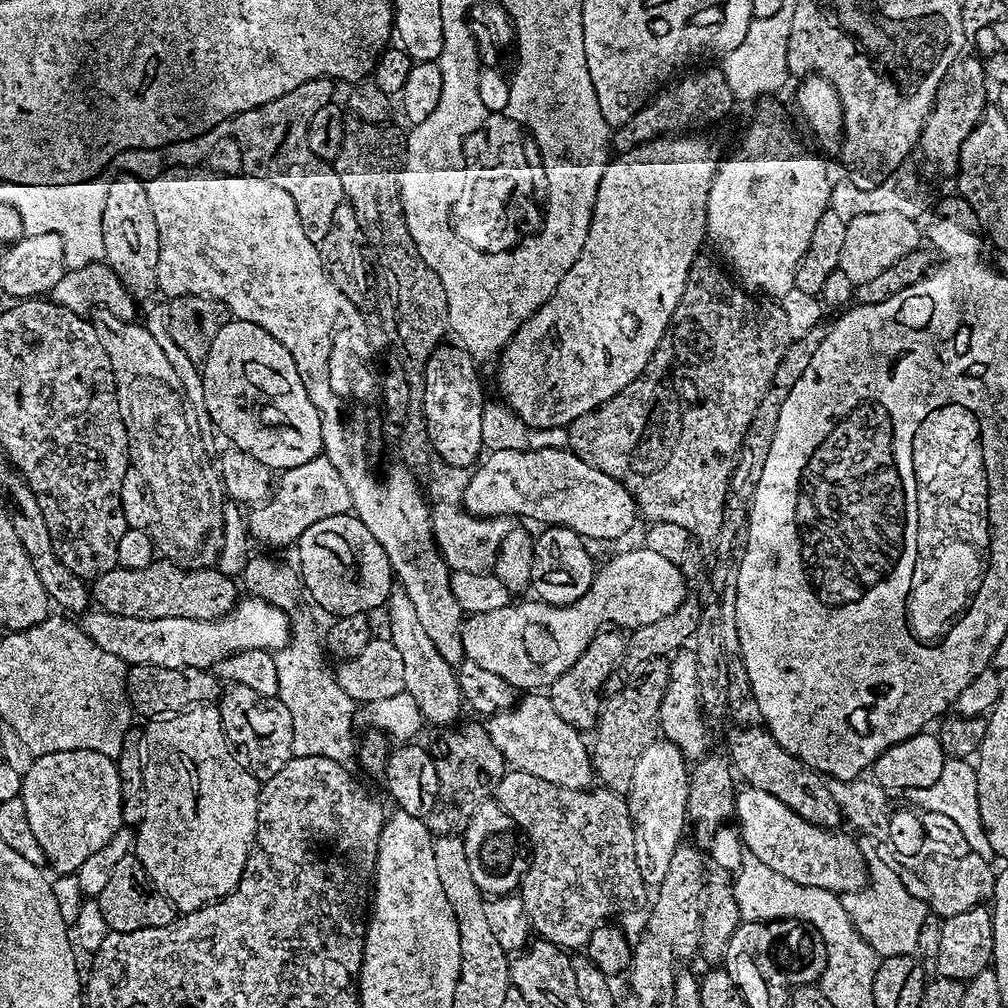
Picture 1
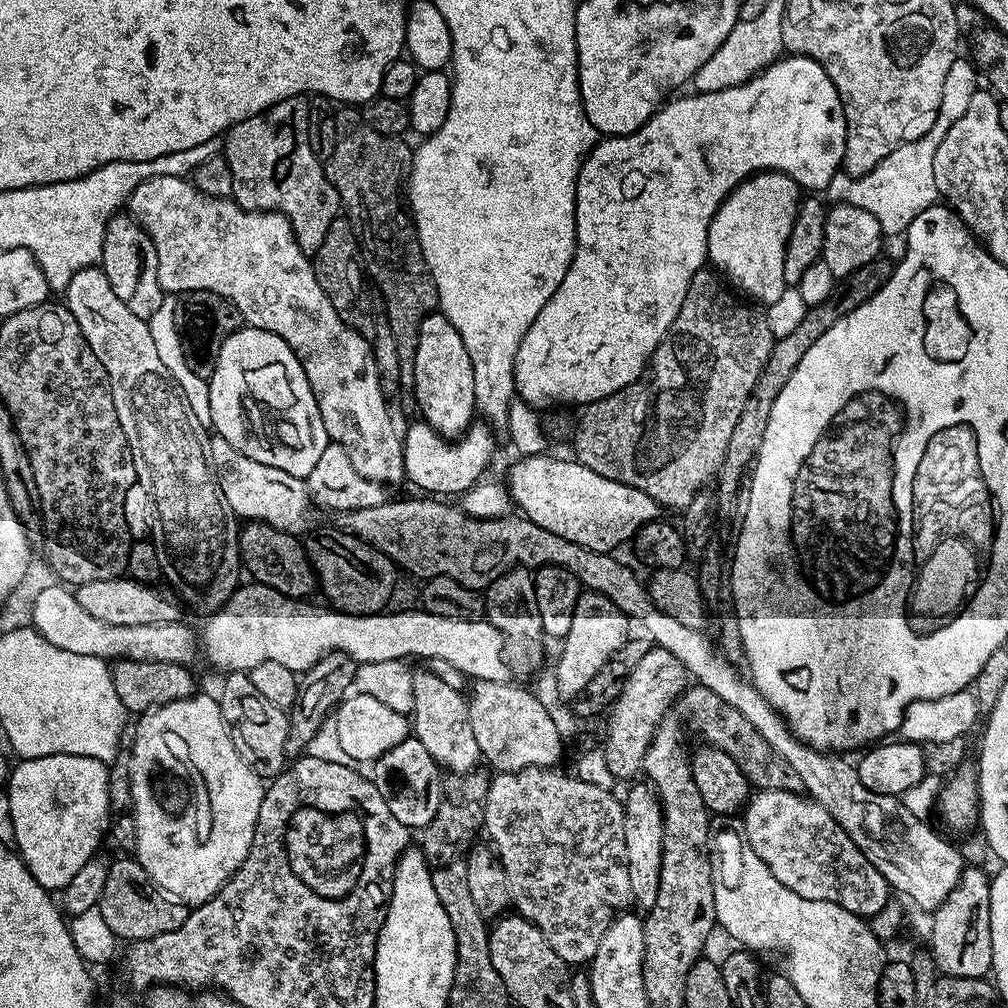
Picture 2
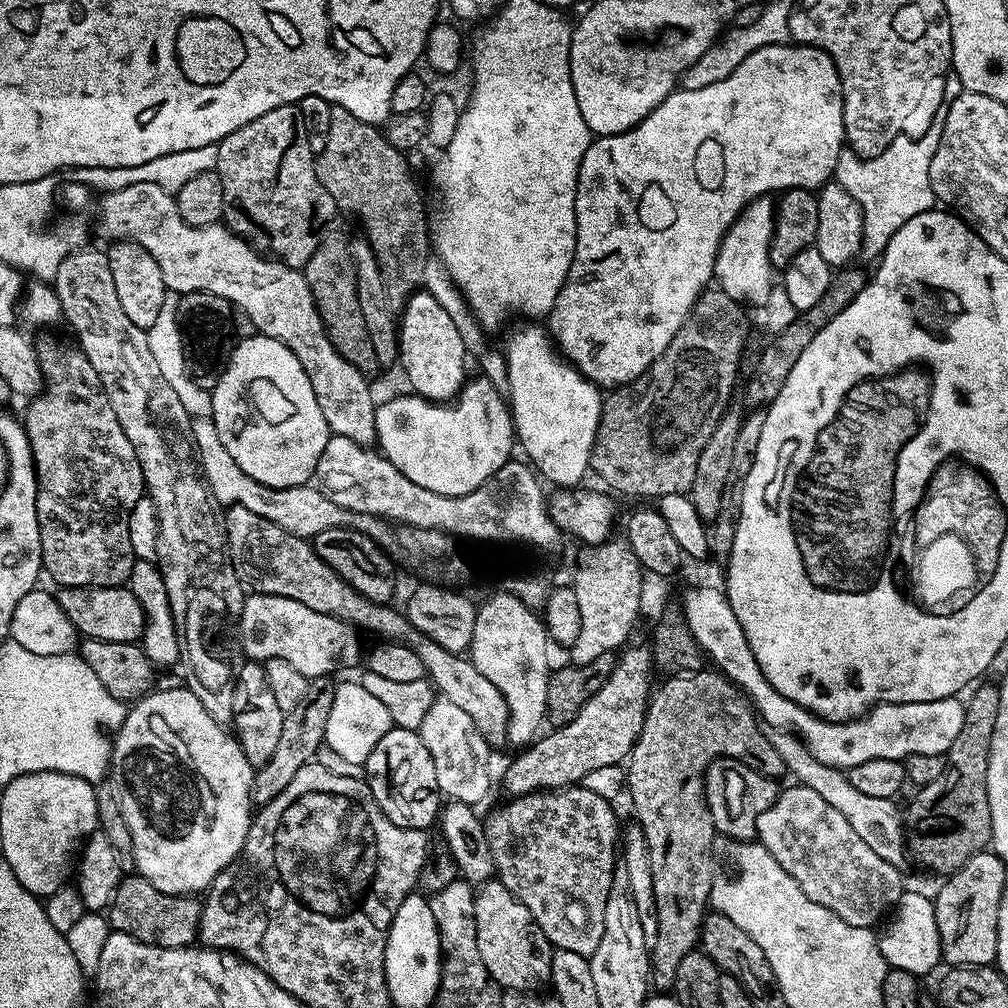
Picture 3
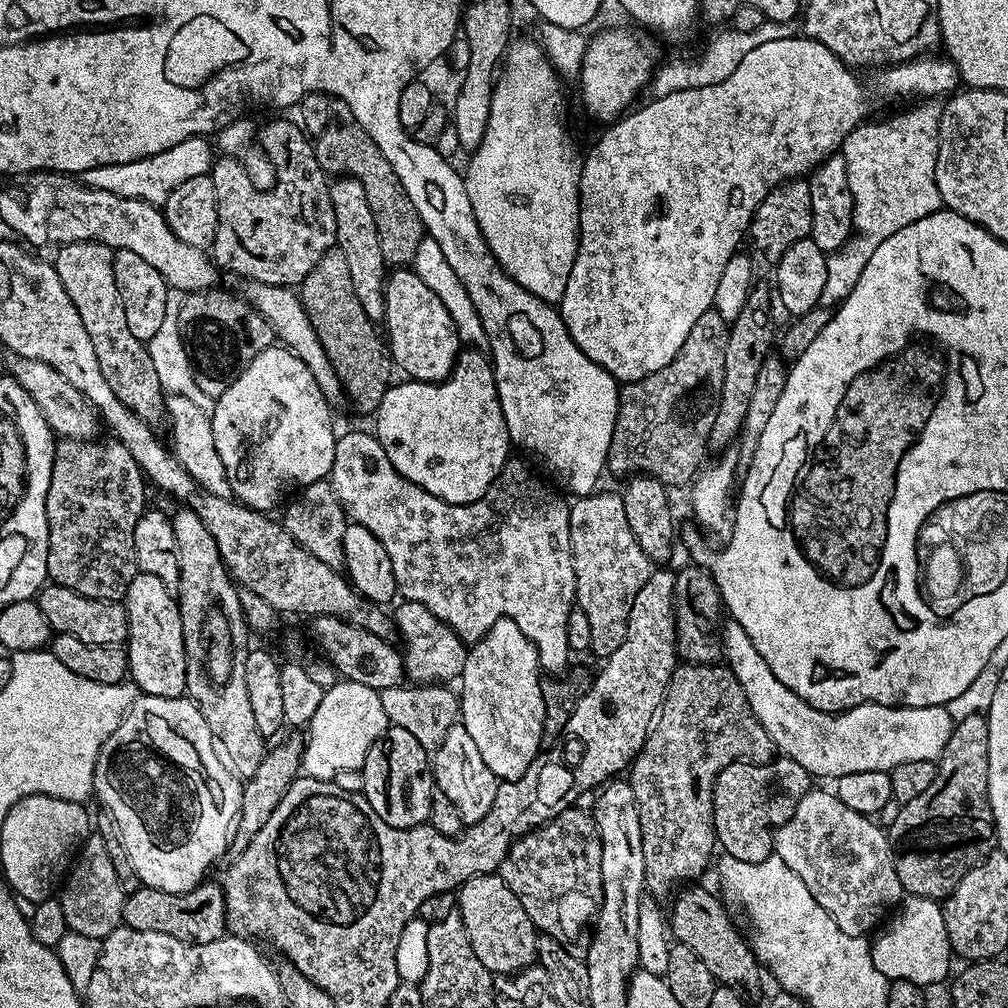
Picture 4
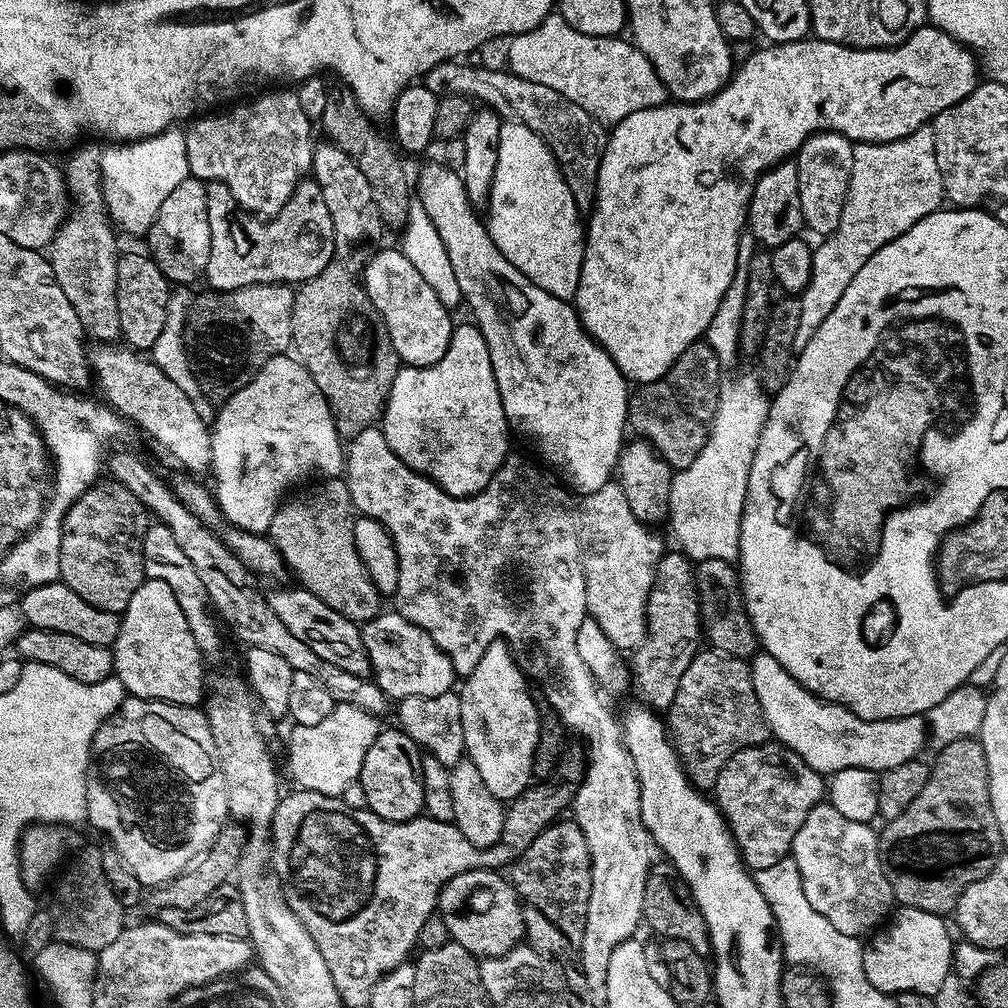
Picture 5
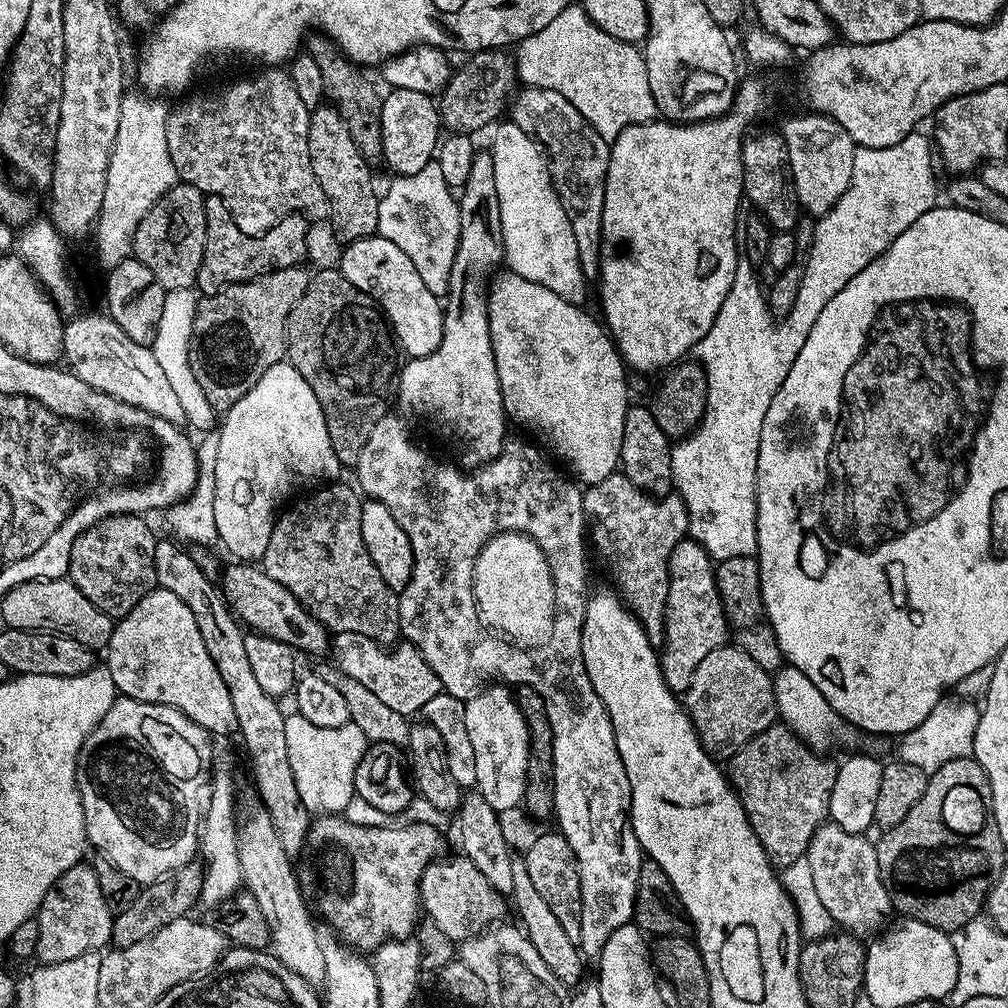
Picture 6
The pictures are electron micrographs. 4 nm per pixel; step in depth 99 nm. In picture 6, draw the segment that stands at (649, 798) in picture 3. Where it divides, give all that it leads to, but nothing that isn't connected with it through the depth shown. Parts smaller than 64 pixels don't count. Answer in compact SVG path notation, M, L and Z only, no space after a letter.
M735 646L710 650L710 654L698 662L698 670L694 670L694 678L688 691L683 693L682 703L709 756L731 758L747 740L753 740L762 730L777 723L773 679L773 673L758 666L748 652Z

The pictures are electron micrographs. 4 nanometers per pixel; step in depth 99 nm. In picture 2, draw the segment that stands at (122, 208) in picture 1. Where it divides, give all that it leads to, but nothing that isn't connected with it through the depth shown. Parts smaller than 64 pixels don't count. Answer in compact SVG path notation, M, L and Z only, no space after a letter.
M117 214L109 218L102 242L102 258L98 264L103 268L110 287L114 294L118 294L119 300L131 312L138 314L138 318L151 320L158 306L162 306L166 293L158 282L158 254L154 250L154 242L134 217Z

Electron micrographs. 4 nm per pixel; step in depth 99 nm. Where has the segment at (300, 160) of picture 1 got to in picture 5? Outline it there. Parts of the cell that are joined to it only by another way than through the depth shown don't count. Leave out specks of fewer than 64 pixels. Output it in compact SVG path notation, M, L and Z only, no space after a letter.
M311 178L301 180L290 202L267 222L241 210L234 194L222 182L209 180L206 214L210 218L210 262L206 262L203 279L208 280L209 289L217 292L255 284L299 286L314 278L314 274L322 274L336 255L330 210L326 210L322 190Z

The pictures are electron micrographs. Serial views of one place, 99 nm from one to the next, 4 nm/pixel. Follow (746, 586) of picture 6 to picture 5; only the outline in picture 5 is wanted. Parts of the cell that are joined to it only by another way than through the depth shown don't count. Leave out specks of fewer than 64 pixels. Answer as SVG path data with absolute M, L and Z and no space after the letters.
M706 558L695 561L696 589L700 599L700 623L703 635L713 649L725 652L727 656L751 658L758 651L756 631L744 605L740 592L740 573L731 560Z

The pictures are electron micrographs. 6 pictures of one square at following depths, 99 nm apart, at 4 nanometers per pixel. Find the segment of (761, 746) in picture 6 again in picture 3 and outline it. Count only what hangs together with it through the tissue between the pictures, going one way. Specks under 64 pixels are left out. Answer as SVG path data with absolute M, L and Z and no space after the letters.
M711 760L704 772L705 800L709 804L710 817L717 833L730 840L752 842L757 839L756 823L765 810L774 806L778 795L777 781L764 776L758 770L750 770L737 760Z

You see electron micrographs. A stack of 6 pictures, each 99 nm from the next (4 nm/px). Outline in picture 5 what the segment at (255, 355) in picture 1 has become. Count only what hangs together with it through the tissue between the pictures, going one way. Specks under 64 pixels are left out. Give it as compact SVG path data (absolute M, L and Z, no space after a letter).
M288 354L273 356L248 384L241 386L219 405L211 433L210 476L216 479L216 503L223 519L228 519L231 527L244 532L267 533L274 514L293 489L313 478L339 477L344 471L346 448L334 426L326 398L304 365Z

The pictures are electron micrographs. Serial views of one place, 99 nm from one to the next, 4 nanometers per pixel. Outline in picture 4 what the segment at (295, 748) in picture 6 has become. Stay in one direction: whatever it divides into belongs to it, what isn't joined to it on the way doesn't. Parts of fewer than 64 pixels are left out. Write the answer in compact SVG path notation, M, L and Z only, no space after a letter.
M338 680L334 686L325 689L322 703L307 727L301 764L303 773L319 780L332 780L340 772L359 771L363 767L370 746L389 726L379 692L353 680Z

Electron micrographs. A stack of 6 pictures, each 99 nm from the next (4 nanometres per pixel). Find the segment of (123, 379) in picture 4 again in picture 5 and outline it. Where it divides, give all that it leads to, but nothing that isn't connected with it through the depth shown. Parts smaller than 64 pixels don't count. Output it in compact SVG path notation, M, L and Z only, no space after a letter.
M83 144L73 147L67 153L68 161L63 161L64 185L68 188L72 205L46 255L54 270L54 278L58 286L62 286L62 294L66 294L70 306L74 306L74 314L78 314L78 322L82 322L85 333L91 339L93 336L93 341L112 342L120 336L116 293L120 261L116 252L117 233L104 206L100 181L101 149L92 144Z

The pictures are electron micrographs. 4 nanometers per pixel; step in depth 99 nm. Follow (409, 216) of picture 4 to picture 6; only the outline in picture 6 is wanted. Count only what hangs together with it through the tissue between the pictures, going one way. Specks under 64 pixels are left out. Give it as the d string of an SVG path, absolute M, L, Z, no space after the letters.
M312 34L306 40L307 55L318 62L324 83L324 95L341 115L350 135L360 153L370 162L379 161L382 157L382 122L380 121L380 106L382 92L379 92L366 77L361 69L348 59L333 40L323 34Z

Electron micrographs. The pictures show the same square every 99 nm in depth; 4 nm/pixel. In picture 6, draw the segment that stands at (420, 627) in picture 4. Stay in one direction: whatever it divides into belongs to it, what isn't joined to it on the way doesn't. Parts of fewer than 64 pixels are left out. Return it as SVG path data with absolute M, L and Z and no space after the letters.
M337 632L331 641L330 652L336 655L335 667L357 682L362 682L362 686L367 686L380 701L386 702L386 706L398 710L398 714L403 716L412 718L415 712L416 715L423 713L426 702L442 690L438 674L430 670L426 658L422 658L420 651L410 643L400 642L389 650L366 638L366 634Z

